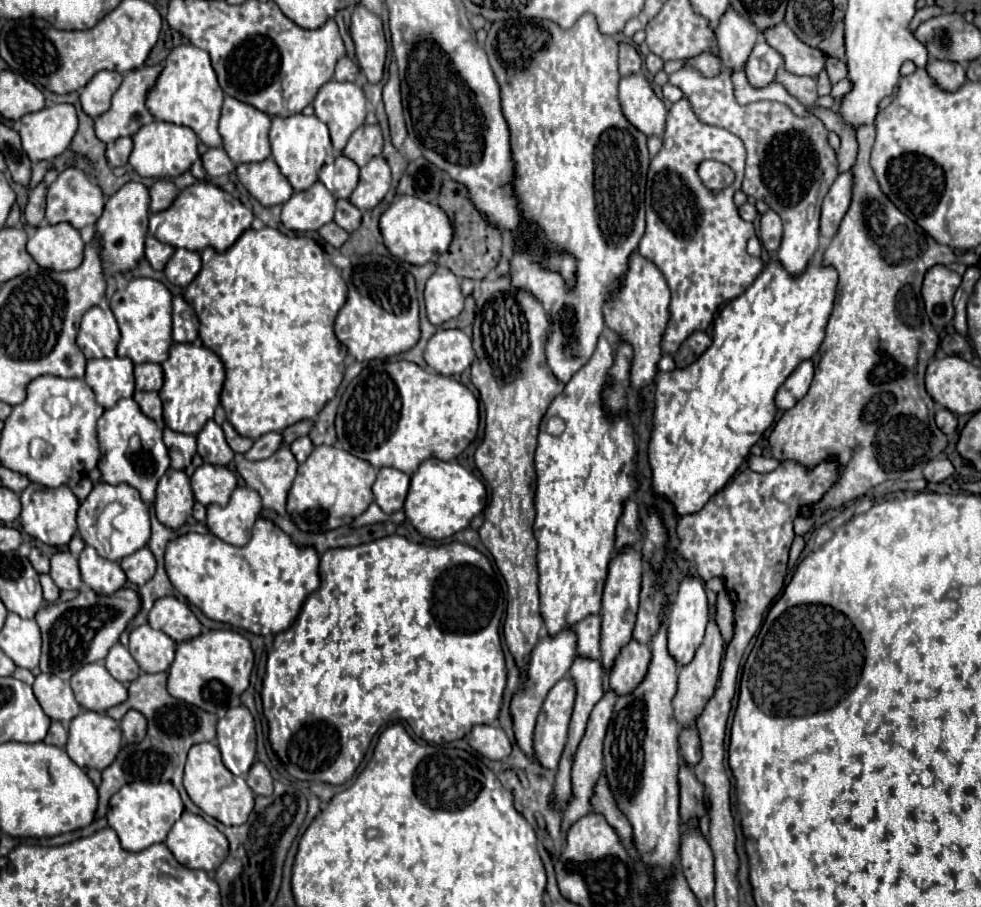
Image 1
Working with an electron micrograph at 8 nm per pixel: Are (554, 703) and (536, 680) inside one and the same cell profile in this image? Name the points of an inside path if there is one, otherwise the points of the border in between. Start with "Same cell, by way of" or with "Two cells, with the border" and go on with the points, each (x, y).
Two cells, with the border (536, 761), (534, 731), (537, 716), (541, 711), (549, 690), (561, 678), (568, 675)

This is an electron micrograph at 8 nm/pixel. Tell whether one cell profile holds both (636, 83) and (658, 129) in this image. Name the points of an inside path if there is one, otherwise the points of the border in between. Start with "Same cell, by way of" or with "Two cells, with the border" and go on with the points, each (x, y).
Same cell, by way of (643, 101)

